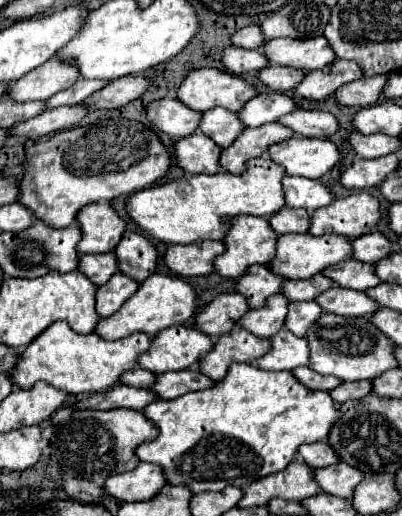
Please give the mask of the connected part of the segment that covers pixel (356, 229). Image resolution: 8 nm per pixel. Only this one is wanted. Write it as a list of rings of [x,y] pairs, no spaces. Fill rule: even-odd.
[[[360,192],[314,210],[310,234],[342,234],[354,240],[376,228],[380,218],[382,214],[378,198],[370,196],[368,192]]]

